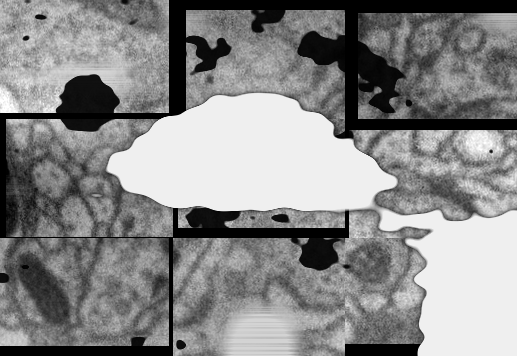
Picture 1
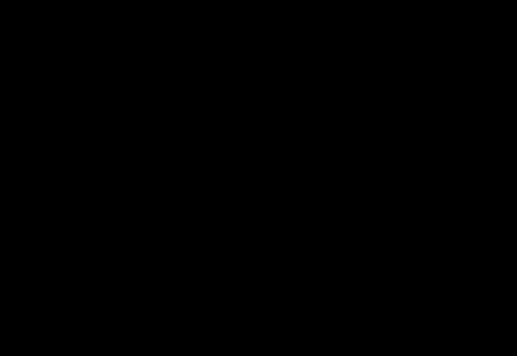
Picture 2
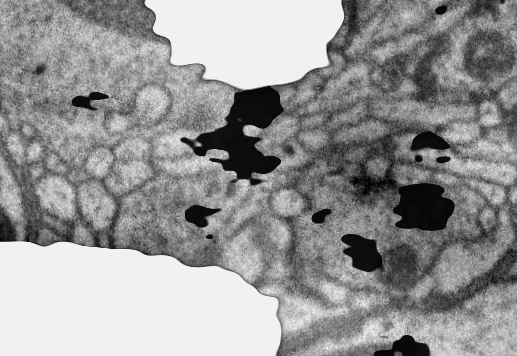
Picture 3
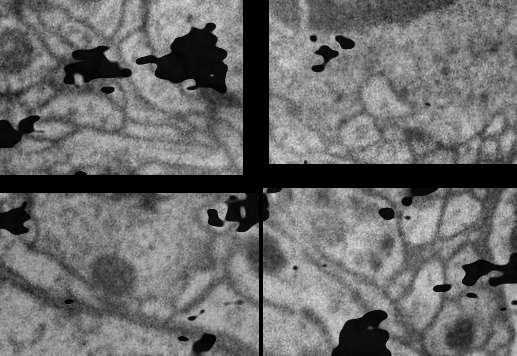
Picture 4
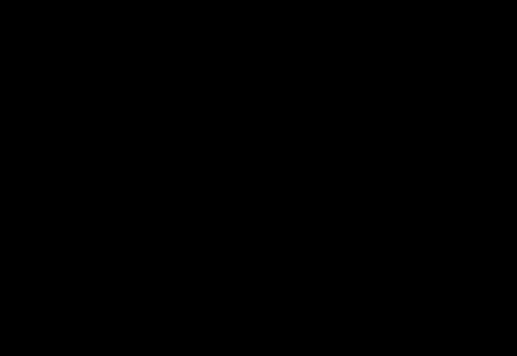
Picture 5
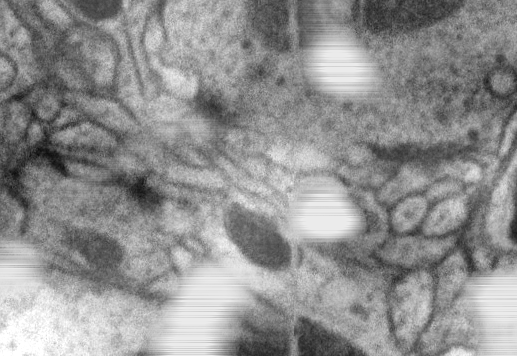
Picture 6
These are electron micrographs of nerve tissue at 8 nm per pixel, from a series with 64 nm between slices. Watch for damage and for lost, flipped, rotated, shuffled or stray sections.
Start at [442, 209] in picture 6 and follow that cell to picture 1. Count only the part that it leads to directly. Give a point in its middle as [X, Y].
[47, 179]

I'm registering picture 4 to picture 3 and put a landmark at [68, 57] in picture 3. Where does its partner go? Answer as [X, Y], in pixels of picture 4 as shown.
[458, 42]

